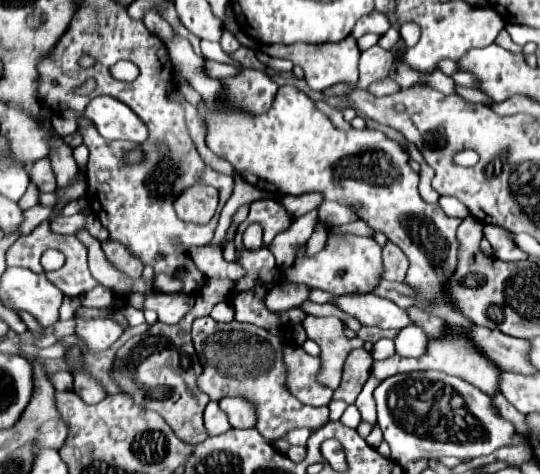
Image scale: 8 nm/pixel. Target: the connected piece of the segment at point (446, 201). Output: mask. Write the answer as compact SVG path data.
M177 36L171 44L167 44L167 50L173 58L175 74L187 80L189 86L203 96L209 108L205 138L207 146L217 156L229 160L249 184L259 190L291 196L299 196L305 192L323 192L325 200L337 200L347 206L357 200L363 206L357 216L373 230L381 230L407 254L409 270L405 284L415 290L415 306L427 314L443 318L443 322L451 326L451 338L443 338L443 342L429 340L427 352L419 358L391 356L383 362L375 362L371 372L379 380L385 380L401 372L439 370L445 374L459 374L459 366L491 364L491 384L485 388L485 392L489 396L497 396L499 374L503 374L503 370L499 370L499 366L495 366L493 362L487 362L487 358L483 358L483 354L479 354L479 350L475 350L475 346L471 346L471 342L463 338L463 334L467 334L467 330L471 330L471 326L475 324L469 318L463 318L463 312L455 306L447 292L447 282L451 274L455 274L459 258L459 218L465 218L469 210L453 196L441 196L441 206L421 200L417 190L419 174L413 172L407 164L407 152L383 132L369 128L335 128L333 122L321 110L317 110L315 102L295 86L281 86L271 108L259 116L235 110L225 100L223 80L211 78L205 72L205 58L197 56L185 38Z

